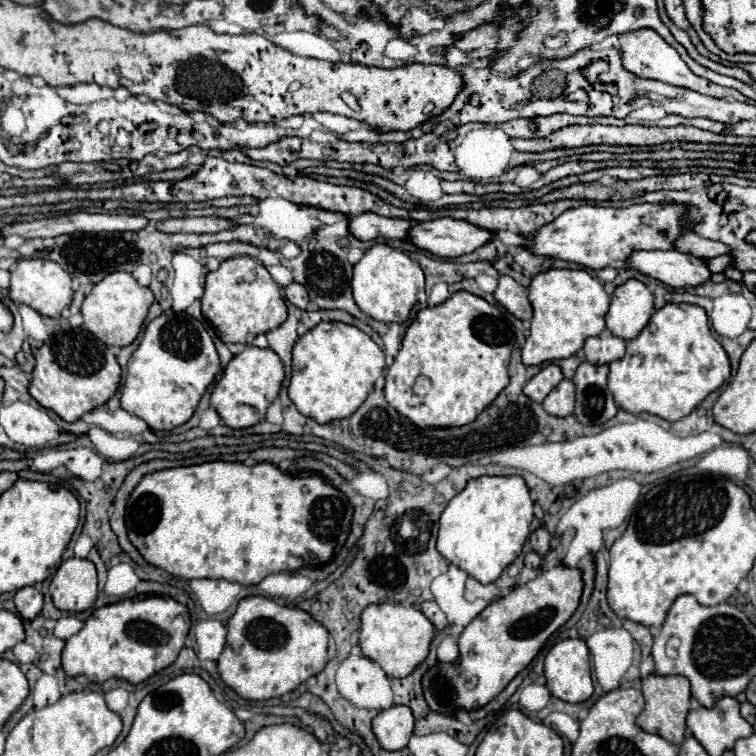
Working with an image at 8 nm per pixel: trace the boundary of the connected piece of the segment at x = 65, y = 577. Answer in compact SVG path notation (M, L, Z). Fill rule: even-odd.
M86 558L64 560L50 582L50 594L58 610L84 612L92 608L98 596L96 566Z

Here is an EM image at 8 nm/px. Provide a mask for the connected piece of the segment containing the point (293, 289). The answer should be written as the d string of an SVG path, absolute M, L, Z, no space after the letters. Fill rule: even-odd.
M292 282L292 284L288 284L288 286L284 288L284 292L286 292L286 300L288 300L288 302L292 302L294 306L306 310L306 304L308 304L308 292L306 292L306 288L304 288L302 284Z

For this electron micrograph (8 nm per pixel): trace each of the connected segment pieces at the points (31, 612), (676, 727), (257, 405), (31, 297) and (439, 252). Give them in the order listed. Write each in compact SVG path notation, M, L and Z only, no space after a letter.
M24 586L14 594L14 604L22 618L34 620L42 610L42 592L36 586Z
M650 674L646 678L642 678L642 694L646 700L644 710L640 712L636 724L650 734L658 734L664 740L668 740L670 744L682 744L686 738L686 714L690 710L690 700L692 700L692 692L690 692L690 684L684 676L660 676L660 674Z
M246 346L246 350L242 350L230 360L230 364L222 374L222 380L216 382L210 396L210 406L216 408L222 422L230 428L254 426L256 422L264 420L268 406L276 400L280 392L282 380L284 380L284 368L276 352L272 352L270 348Z
M22 258L22 260L18 260L16 270L12 270L10 298L16 304L28 304L28 306L32 306L42 316L56 318L72 302L72 278L70 278L70 274L60 264L56 264L52 260L42 260L42 258L24 260Z
M452 218L416 222L408 236L418 248L440 258L458 258L462 254L470 254L494 238L494 234L486 228Z

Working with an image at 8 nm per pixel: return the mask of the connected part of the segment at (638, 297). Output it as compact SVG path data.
M636 278L618 286L606 312L606 328L624 340L636 338L654 312L654 294Z

